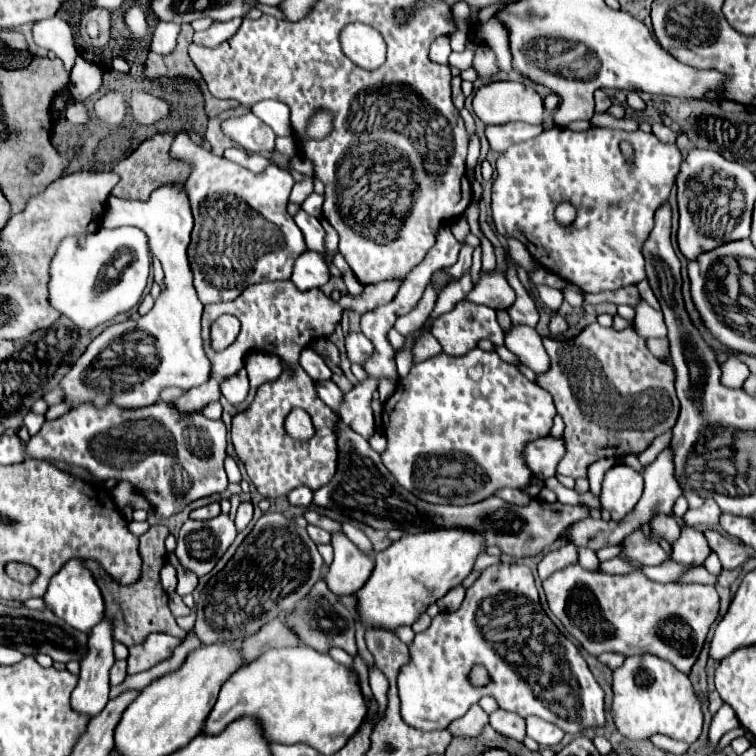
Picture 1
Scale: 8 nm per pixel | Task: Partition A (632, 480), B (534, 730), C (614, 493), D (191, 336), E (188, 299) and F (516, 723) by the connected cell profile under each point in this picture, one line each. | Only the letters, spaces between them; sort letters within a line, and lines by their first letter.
A C
B
D E
F

